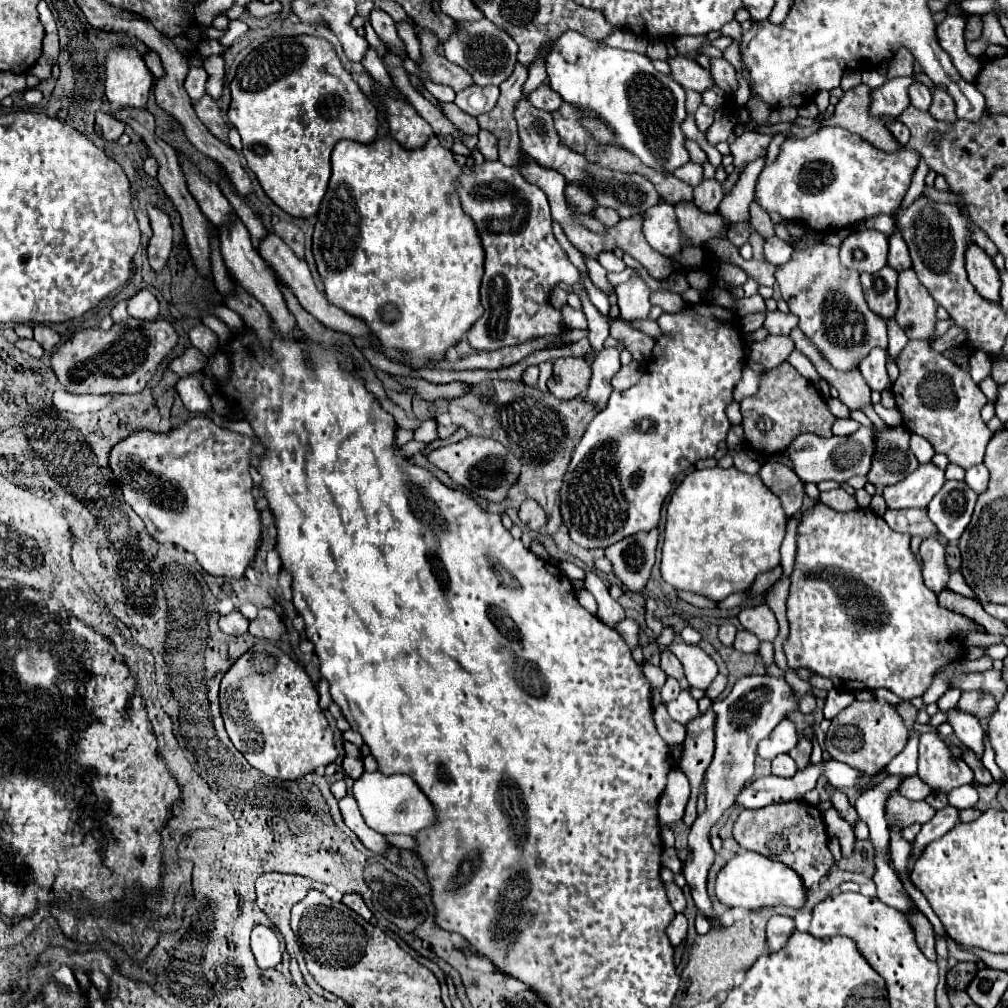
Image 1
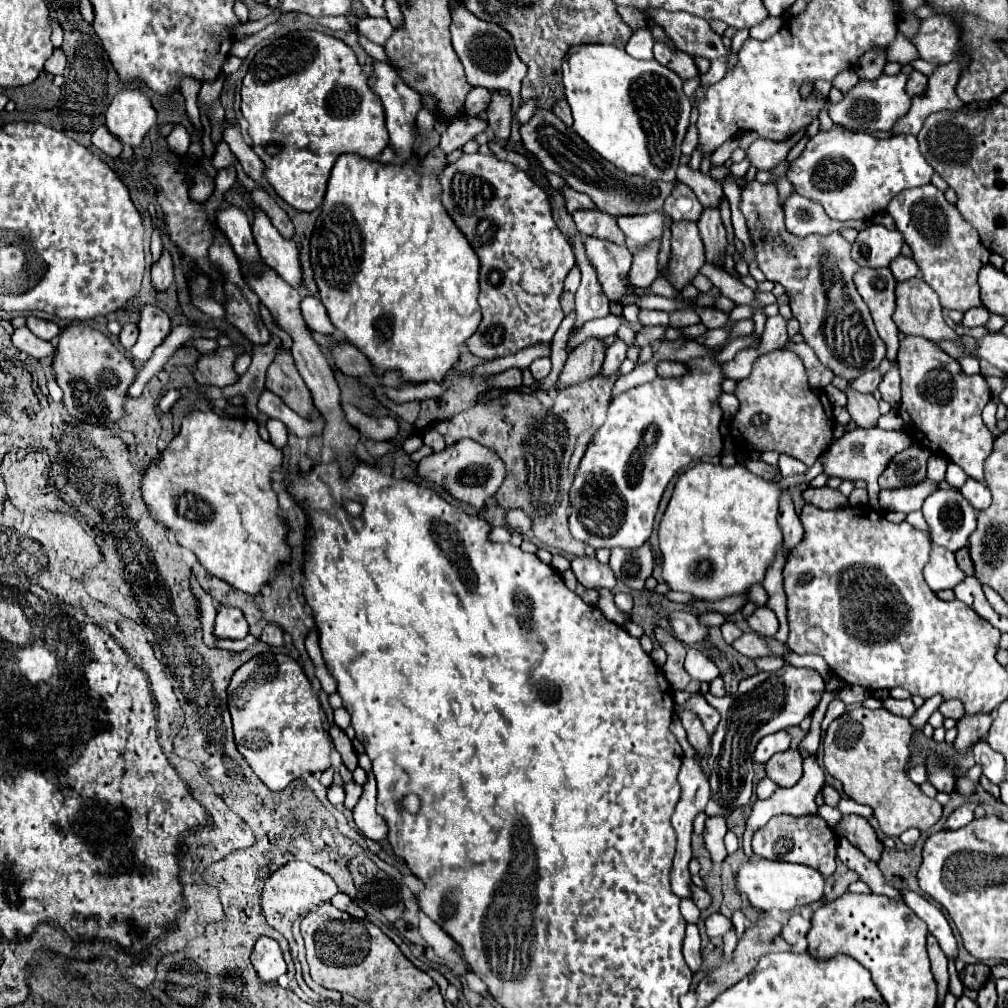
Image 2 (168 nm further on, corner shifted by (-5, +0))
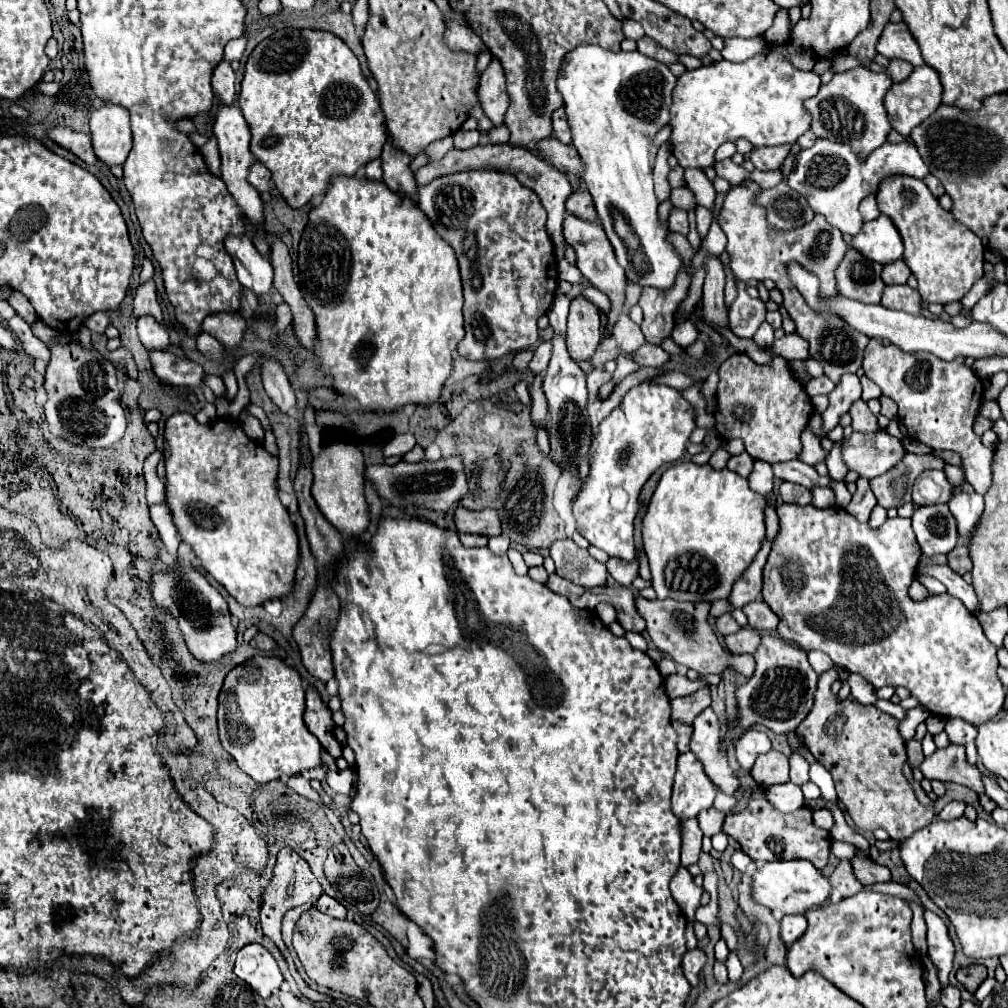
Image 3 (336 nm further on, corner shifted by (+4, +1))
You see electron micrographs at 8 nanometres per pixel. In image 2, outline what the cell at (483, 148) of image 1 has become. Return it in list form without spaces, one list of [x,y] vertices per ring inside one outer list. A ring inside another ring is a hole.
[[[491,91],[491,103],[489,103],[487,111],[489,111],[489,133],[493,137],[507,141],[509,131],[511,131],[511,123],[513,123],[511,97],[501,95],[499,91]]]

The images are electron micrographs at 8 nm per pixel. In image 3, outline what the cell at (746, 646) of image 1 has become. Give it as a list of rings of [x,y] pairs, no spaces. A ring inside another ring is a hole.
[[[740,628],[736,634],[726,636],[726,646],[732,654],[754,654],[760,646],[760,632],[752,628]]]

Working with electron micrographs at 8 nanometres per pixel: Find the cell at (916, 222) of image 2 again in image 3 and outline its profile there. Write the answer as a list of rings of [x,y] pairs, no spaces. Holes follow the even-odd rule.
[[[890,178],[880,186],[876,194],[876,202],[882,214],[886,214],[894,226],[898,228],[902,242],[904,242],[904,262],[914,272],[918,280],[918,292],[926,304],[950,304],[958,302],[974,282],[978,282],[984,276],[982,264],[984,264],[984,246],[980,238],[968,230],[964,224],[956,222],[950,212],[946,212],[938,200],[932,196],[928,186],[918,178]]]

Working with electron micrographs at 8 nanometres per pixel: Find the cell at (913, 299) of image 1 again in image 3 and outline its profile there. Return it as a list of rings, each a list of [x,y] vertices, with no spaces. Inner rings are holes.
[[[892,284],[884,288],[882,294],[882,302],[884,308],[890,310],[904,310],[908,314],[914,316],[922,316],[922,296],[918,294],[918,290],[910,288],[908,284]]]

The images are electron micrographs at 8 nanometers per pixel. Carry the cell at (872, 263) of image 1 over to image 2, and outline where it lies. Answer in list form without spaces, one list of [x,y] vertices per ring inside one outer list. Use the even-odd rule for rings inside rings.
[[[869,225],[859,231],[851,255],[861,267],[887,267],[893,259],[901,255],[901,247],[903,235],[897,229]]]

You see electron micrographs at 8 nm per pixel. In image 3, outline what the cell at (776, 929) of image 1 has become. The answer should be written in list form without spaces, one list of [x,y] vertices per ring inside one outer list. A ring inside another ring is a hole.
[[[790,914],[780,920],[780,936],[786,944],[792,944],[806,932],[806,918],[804,914]]]

